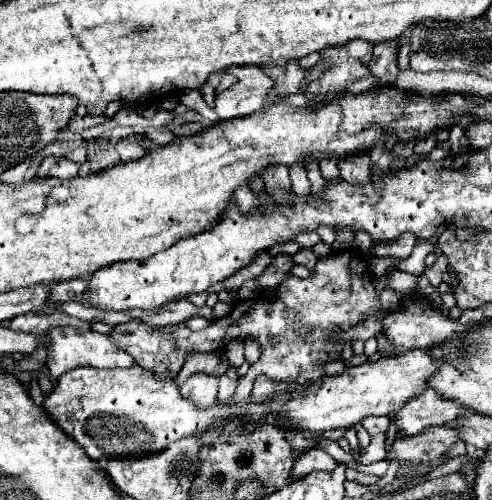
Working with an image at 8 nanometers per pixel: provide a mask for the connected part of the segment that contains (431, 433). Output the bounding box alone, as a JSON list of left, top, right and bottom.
[385,426,461,464]

